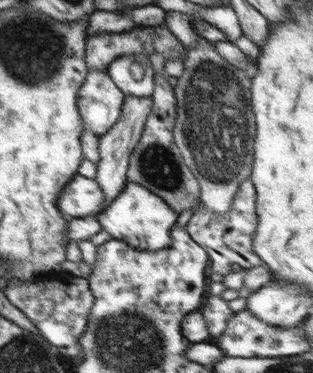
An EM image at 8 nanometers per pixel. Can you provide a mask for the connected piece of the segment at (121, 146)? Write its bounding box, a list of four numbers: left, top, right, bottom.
[96,95,153,208]

